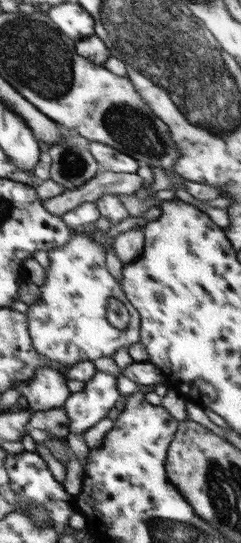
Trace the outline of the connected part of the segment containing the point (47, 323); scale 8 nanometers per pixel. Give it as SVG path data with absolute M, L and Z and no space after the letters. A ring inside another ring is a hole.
M82 229L72 237L67 246L48 252L50 265L45 269L46 277L40 287L41 296L36 303L28 308L29 330L31 332L34 348L53 361L63 364L64 368L72 368L76 363L85 360L96 360L103 356L116 354L122 346L129 348L140 342L141 314L128 300L123 285L106 268L106 249L102 245L102 239L82 235ZM111 298L117 298L125 303L131 314L131 322L126 330L118 330L108 320L108 307Z

